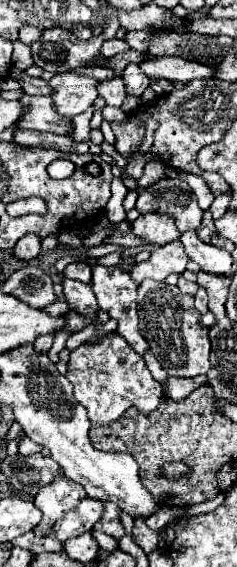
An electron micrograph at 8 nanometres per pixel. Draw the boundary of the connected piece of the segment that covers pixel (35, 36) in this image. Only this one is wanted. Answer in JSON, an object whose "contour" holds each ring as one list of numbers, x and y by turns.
{"contour":[[25,27,25,29,21,29,21,35,19,35,19,39,25,43,25,45,33,45,35,41,39,41,41,39,41,29,39,27]]}

